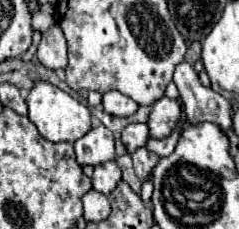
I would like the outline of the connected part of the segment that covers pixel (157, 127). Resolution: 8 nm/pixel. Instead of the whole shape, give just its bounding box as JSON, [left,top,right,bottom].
[149,97,181,139]

